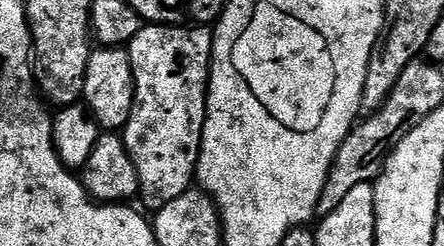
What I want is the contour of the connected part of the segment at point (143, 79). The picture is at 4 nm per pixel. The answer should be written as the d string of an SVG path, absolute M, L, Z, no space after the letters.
M146 25L128 44L134 74L132 117L124 128L126 152L136 165L138 195L147 212L159 211L191 190L196 179L214 33L206 25Z

